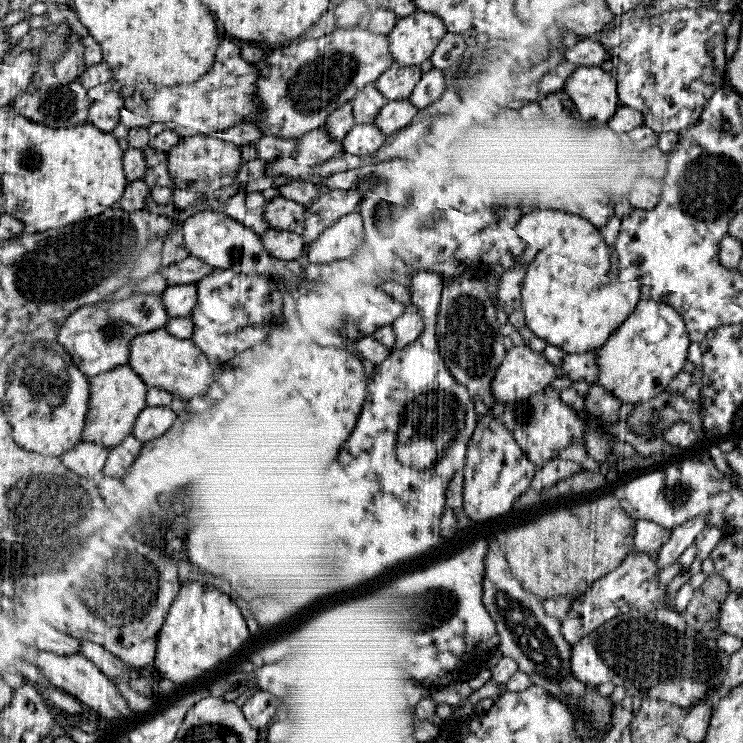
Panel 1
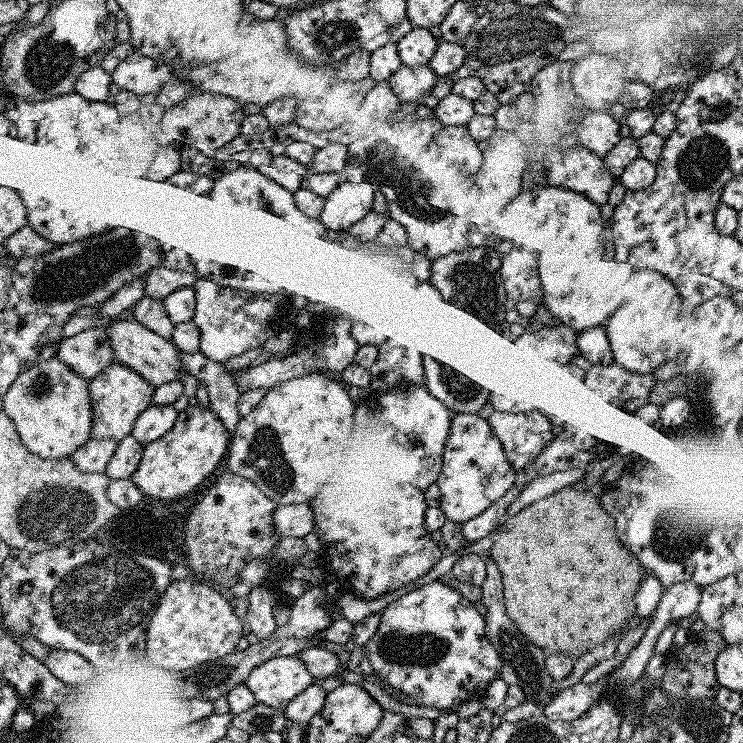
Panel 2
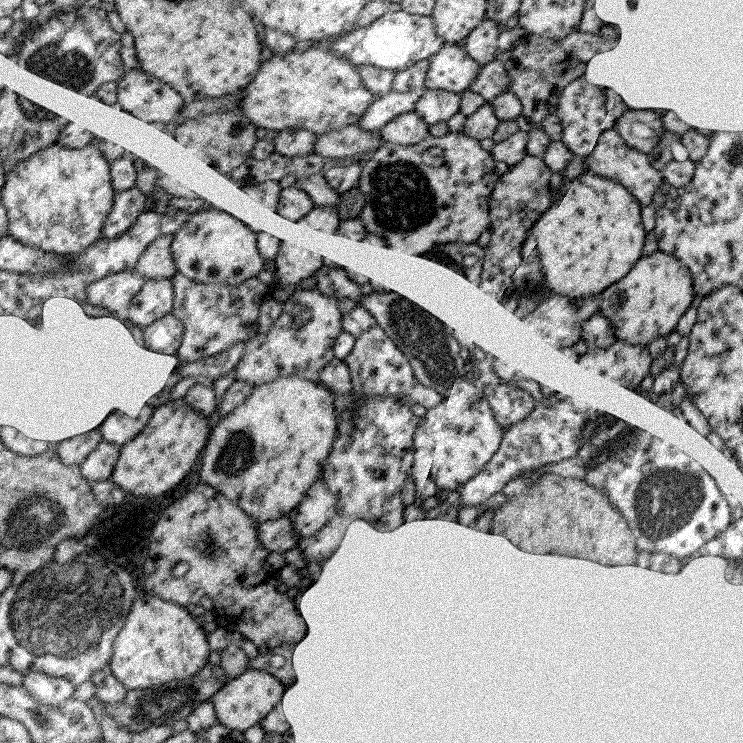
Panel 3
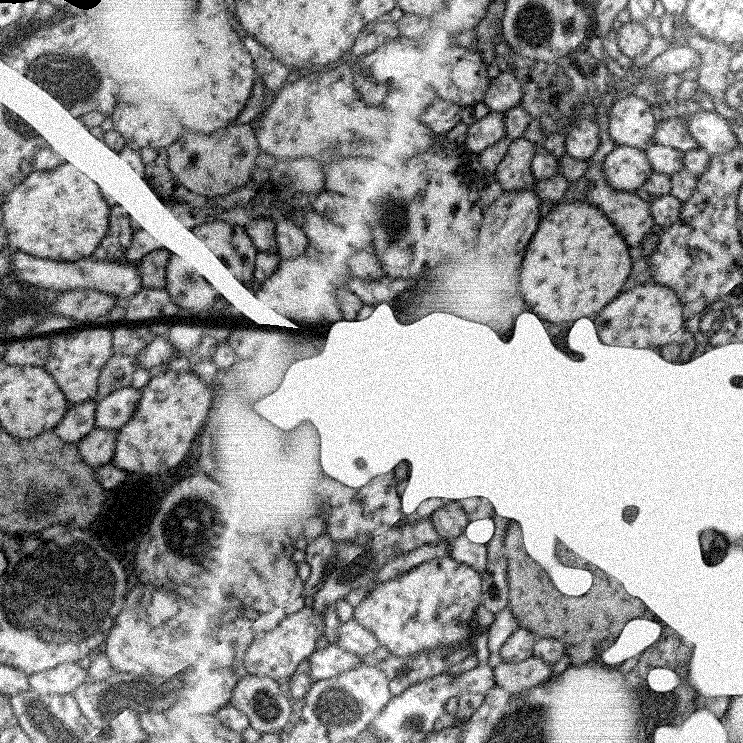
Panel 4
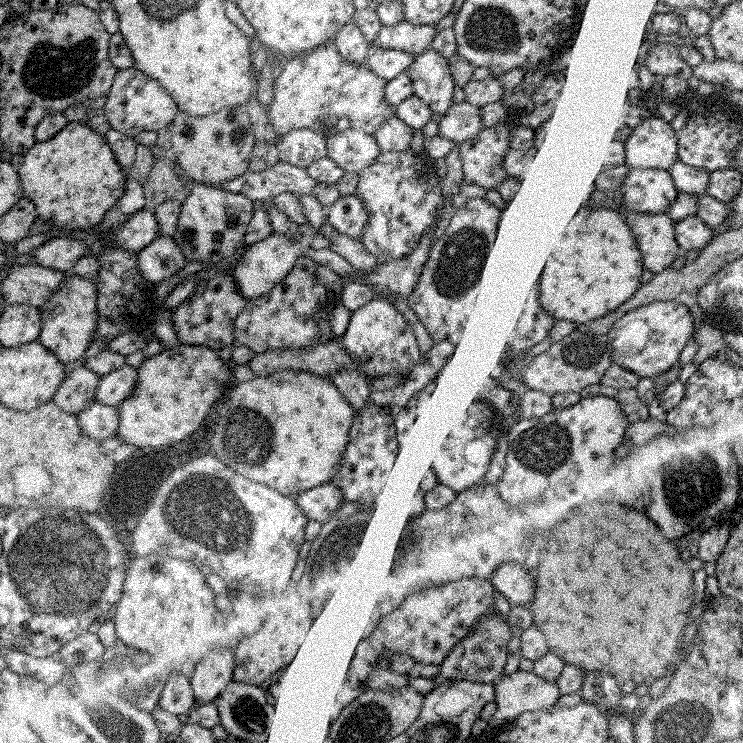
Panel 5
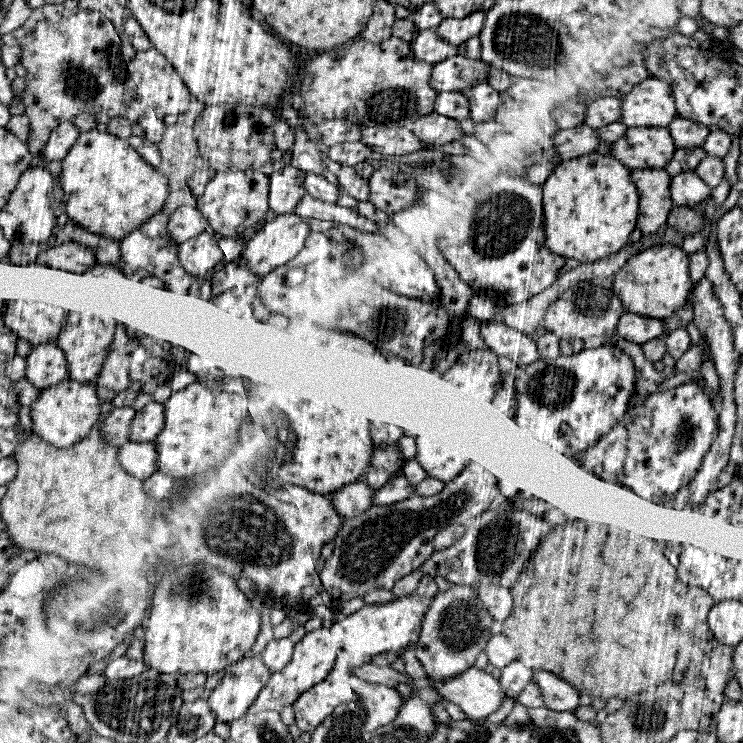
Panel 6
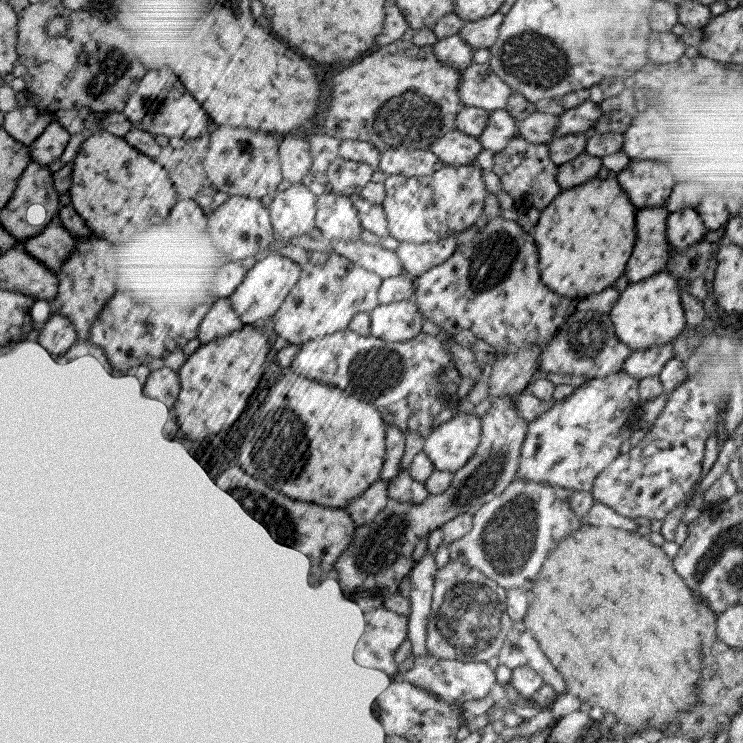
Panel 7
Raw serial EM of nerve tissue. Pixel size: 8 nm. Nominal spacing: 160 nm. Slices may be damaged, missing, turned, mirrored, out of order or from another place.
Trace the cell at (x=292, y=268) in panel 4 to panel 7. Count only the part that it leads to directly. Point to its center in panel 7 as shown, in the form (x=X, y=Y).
(x=270, y=282)

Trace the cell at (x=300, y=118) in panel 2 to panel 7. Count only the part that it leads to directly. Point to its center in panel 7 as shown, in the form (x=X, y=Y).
(x=401, y=162)

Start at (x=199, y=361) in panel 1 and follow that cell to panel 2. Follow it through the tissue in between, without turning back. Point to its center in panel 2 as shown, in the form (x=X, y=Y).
(x=158, y=359)

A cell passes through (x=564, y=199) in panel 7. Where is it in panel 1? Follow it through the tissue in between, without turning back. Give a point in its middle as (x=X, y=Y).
(x=585, y=281)

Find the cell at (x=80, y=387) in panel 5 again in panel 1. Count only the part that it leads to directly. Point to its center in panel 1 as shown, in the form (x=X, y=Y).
(x=88, y=459)

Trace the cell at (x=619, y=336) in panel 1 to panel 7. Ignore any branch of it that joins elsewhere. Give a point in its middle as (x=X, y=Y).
(x=650, y=313)

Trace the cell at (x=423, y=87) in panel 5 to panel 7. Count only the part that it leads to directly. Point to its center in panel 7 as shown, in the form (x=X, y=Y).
(x=500, y=126)

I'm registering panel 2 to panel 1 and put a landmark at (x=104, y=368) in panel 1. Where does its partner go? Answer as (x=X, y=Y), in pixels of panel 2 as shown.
(x=102, y=377)

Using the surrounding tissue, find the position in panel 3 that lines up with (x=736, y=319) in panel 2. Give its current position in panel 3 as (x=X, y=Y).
(x=738, y=302)

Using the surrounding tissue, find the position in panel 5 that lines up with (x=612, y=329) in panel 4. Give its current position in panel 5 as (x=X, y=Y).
(x=617, y=343)

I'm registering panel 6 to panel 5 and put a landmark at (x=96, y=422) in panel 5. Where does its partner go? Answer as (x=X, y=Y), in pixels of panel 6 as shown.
(x=125, y=463)

